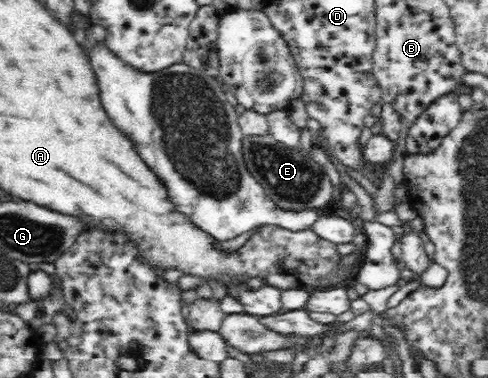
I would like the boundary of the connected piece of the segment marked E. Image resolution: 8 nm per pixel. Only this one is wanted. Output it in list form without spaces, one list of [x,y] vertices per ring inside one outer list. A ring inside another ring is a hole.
[[[271,134],[264,135],[250,135],[242,137],[243,140],[243,155],[247,163],[247,169],[251,171],[251,175],[263,186],[265,193],[283,209],[290,209],[291,211],[303,211],[304,209],[319,209],[325,206],[330,206],[334,201],[334,186],[329,179],[329,176],[322,170],[313,158],[304,156],[300,149],[287,150],[285,145],[279,143]]]

